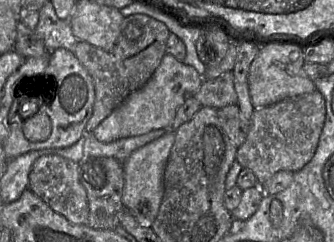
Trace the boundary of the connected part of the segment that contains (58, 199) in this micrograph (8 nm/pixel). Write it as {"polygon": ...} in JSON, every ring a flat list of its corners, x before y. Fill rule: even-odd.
{"polygon":[[56,154,39,157,30,170,28,189,69,222,86,224,88,202,86,191,79,180,78,163]]}

